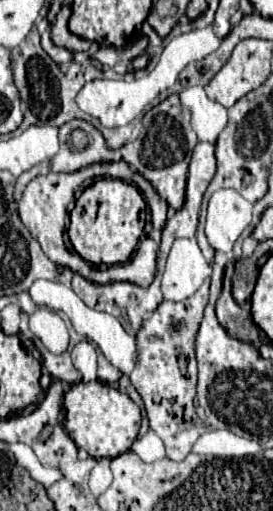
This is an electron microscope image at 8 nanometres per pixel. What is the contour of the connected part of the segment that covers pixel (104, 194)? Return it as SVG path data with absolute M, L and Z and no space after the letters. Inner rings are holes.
M101 178L95 180L95 184L91 184L89 188L85 188L77 198L71 210L71 224L67 234L83 260L95 266L101 264L111 266L125 262L131 256L143 234L145 220L147 220L147 206L135 186L123 180Z

